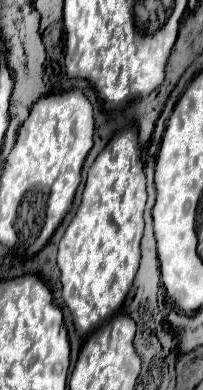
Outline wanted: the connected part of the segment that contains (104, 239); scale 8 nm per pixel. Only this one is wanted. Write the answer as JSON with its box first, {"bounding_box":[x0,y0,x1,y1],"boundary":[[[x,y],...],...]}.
{"bounding_box":[57,128,145,336],"boundary":[[[123,128],[93,162],[83,190],[83,202],[59,242],[57,266],[61,270],[63,300],[73,314],[79,336],[91,334],[109,314],[117,312],[133,284],[139,268],[145,202],[145,172],[137,128]]]}

